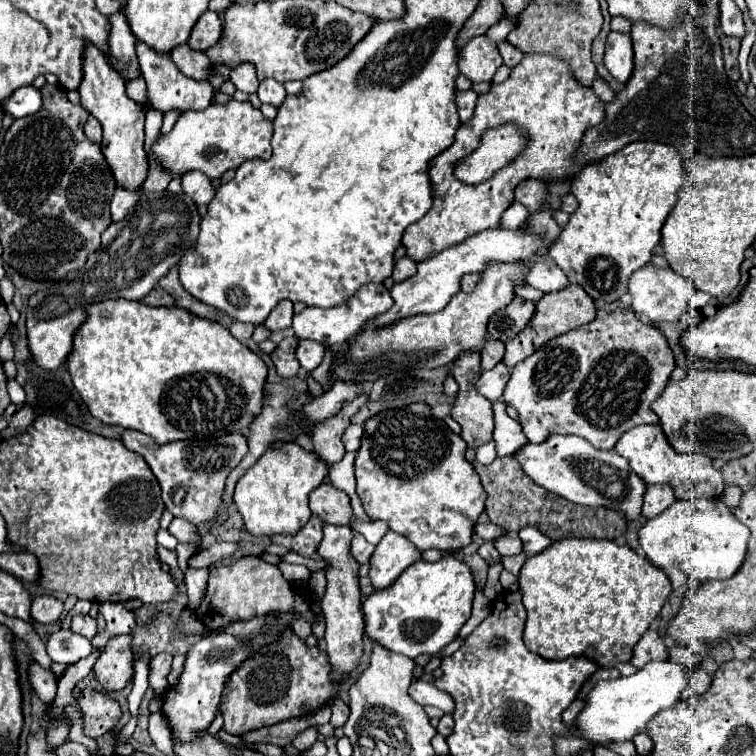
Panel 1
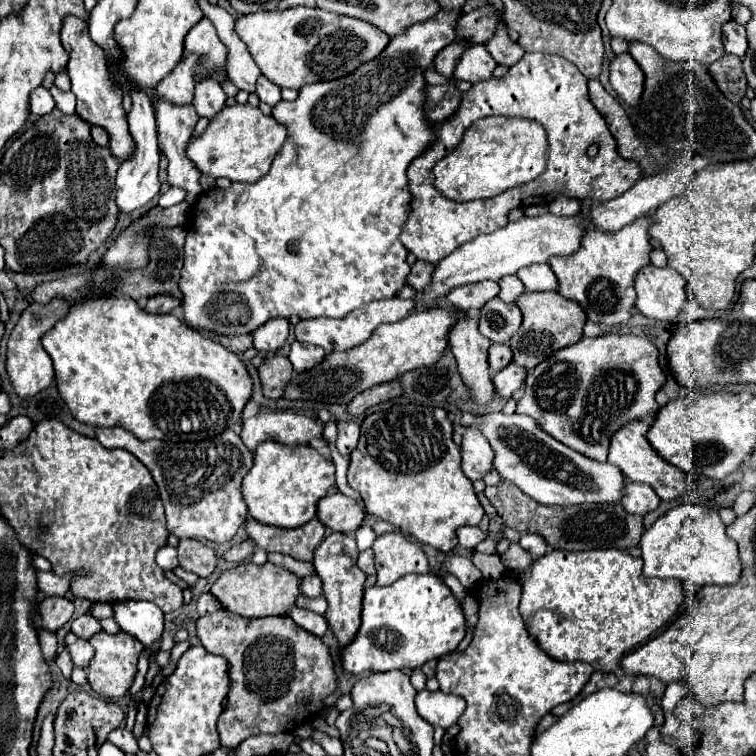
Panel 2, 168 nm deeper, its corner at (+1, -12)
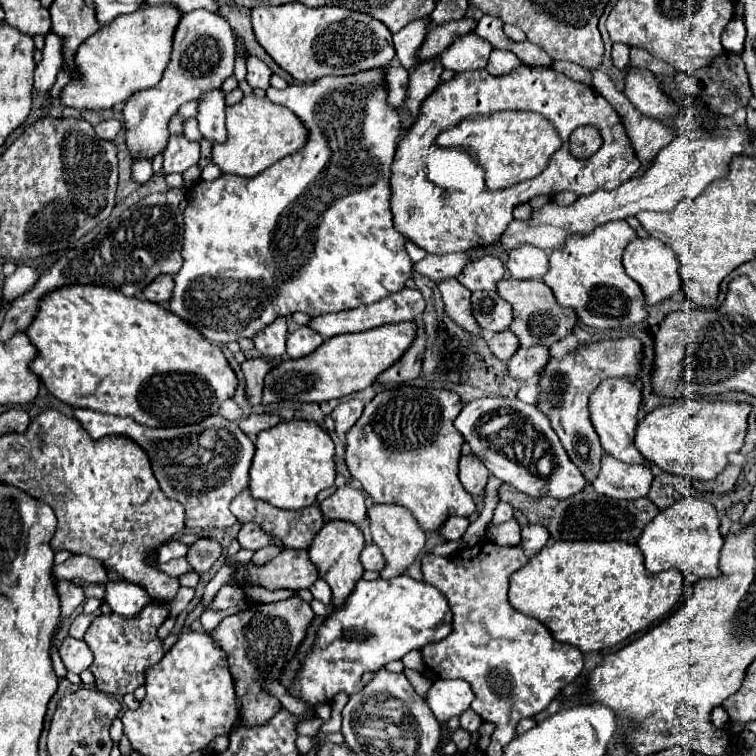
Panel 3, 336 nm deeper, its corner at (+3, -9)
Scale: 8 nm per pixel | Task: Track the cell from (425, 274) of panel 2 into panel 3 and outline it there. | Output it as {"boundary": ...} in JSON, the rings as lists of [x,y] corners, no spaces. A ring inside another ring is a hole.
{"boundary":[[[449,253],[449,255],[427,255],[419,263],[415,263],[415,271],[433,283],[441,283],[445,279],[457,277],[457,273],[465,267],[465,253]]]}

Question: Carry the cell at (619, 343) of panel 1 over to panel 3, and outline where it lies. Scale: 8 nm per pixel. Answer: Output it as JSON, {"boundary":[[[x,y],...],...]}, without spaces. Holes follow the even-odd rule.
{"boundary":[[[625,337],[625,339],[593,341],[581,345],[579,349],[567,353],[563,359],[551,357],[541,371],[539,399],[535,405],[541,413],[549,417],[551,427],[559,435],[563,447],[567,449],[569,459],[589,477],[589,481],[597,477],[603,457],[599,437],[589,417],[589,397],[605,379],[619,377],[627,381],[637,381],[641,375],[641,359],[643,359],[643,343],[635,337]]]}

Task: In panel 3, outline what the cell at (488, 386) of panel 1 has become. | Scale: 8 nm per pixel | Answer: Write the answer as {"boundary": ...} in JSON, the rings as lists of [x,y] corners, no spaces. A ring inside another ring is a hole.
{"boundary":[[[529,347],[529,349],[517,349],[517,353],[509,359],[509,375],[517,381],[527,381],[533,375],[541,373],[545,367],[545,361],[549,361],[549,351],[545,347]]]}

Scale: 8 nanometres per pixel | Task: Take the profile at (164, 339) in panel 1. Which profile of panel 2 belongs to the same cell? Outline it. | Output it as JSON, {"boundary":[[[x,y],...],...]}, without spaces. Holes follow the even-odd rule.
{"boundary":[[[103,296],[103,298],[89,298],[89,300],[81,300],[75,306],[69,308],[67,316],[63,316],[63,320],[59,320],[47,334],[43,334],[41,338],[43,348],[47,350],[47,354],[53,360],[53,368],[55,368],[55,384],[59,390],[59,396],[63,396],[67,408],[71,410],[71,414],[85,424],[91,426],[121,426],[125,430],[131,430],[139,440],[169,440],[169,442],[191,442],[191,440],[201,440],[205,436],[217,436],[219,432],[227,430],[227,428],[237,428],[241,422],[241,410],[247,404],[247,400],[251,398],[251,390],[253,390],[253,380],[245,370],[245,364],[233,354],[229,352],[225,346],[209,340],[207,336],[203,336],[201,332],[189,328],[183,320],[179,320],[175,314],[149,314],[143,308],[139,308],[139,304],[131,298],[113,298],[113,296]]]}

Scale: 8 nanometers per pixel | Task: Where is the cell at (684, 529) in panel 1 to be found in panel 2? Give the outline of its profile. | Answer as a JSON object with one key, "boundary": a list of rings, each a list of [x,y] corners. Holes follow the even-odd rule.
{"boundary":[[[681,504],[663,514],[651,528],[641,536],[643,552],[643,574],[649,578],[677,578],[686,592],[698,592],[705,584],[735,584],[741,576],[737,542],[725,534],[725,524],[721,522],[715,510],[709,510],[701,504]]]}

